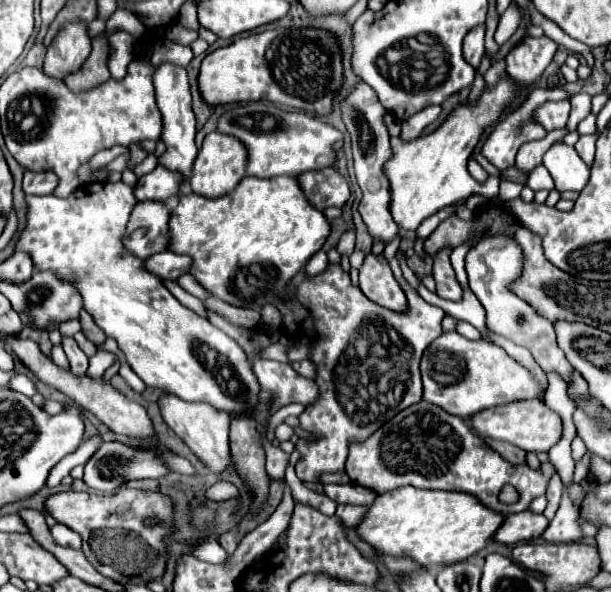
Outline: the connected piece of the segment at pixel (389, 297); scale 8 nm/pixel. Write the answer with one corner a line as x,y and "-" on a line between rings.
368,254
359,269
359,287
370,300
390,310
406,310
406,296
392,276
384,254

